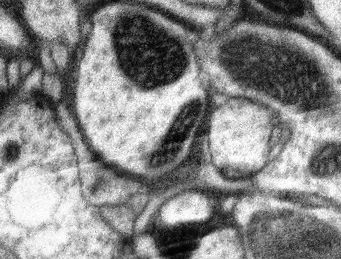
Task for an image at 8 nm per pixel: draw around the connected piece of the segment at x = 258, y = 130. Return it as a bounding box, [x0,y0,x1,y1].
[206,99,277,179]

